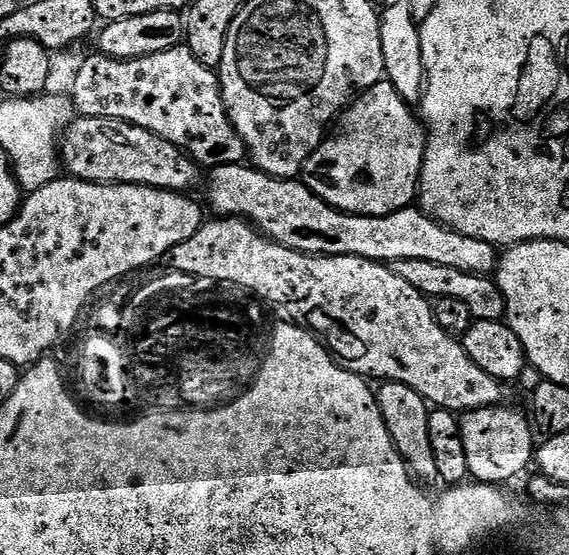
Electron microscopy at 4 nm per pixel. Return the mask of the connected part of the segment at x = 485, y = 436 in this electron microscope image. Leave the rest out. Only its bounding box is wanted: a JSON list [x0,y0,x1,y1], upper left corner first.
[460,404,535,484]

